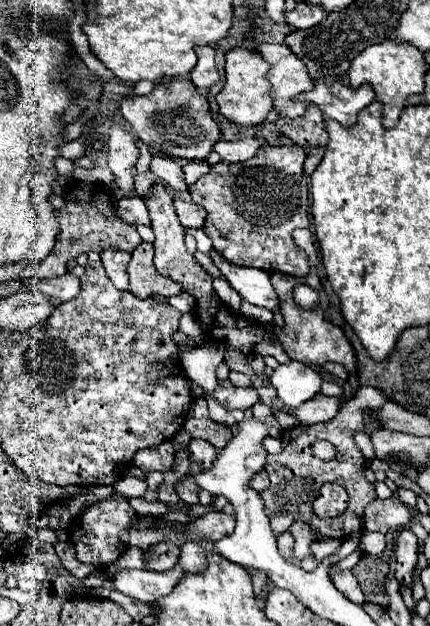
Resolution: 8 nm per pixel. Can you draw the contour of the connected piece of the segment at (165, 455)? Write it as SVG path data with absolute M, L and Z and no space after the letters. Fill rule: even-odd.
M162 441L156 447L142 449L138 455L134 455L132 465L140 467L142 471L170 471L174 463L174 443L172 441Z

